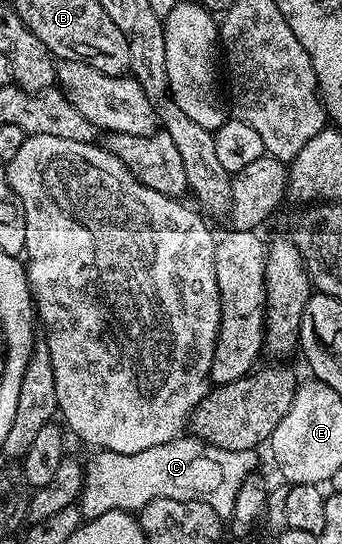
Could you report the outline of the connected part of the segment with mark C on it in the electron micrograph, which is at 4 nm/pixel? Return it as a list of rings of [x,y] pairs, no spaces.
[[[181,435],[170,443],[162,443],[154,447],[146,447],[146,451],[134,451],[134,455],[122,455],[121,453],[95,454],[96,458],[86,465],[86,484],[84,492],[78,502],[80,516],[91,519],[98,515],[106,515],[106,511],[122,509],[125,511],[139,511],[146,503],[150,503],[155,497],[166,499],[178,499],[179,501],[204,501],[221,519],[231,518],[234,511],[234,503],[238,491],[245,481],[253,476],[256,469],[256,456],[253,450],[226,451],[222,447],[214,447],[208,442],[191,435]]]

